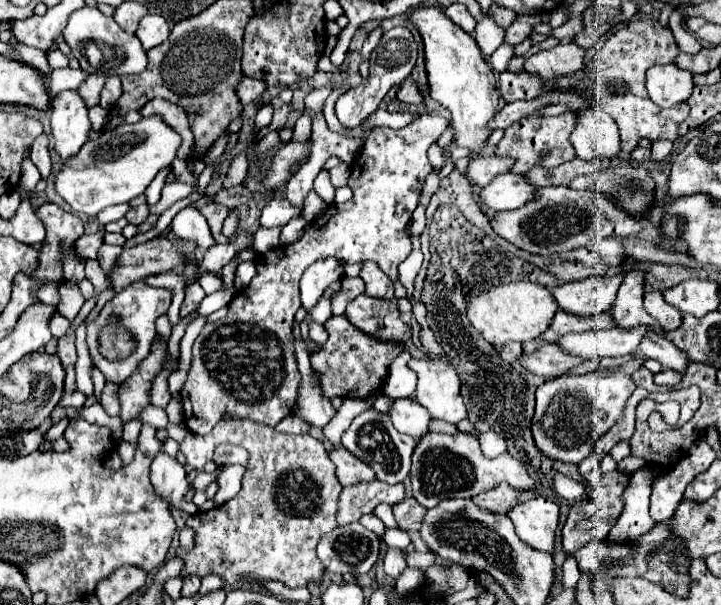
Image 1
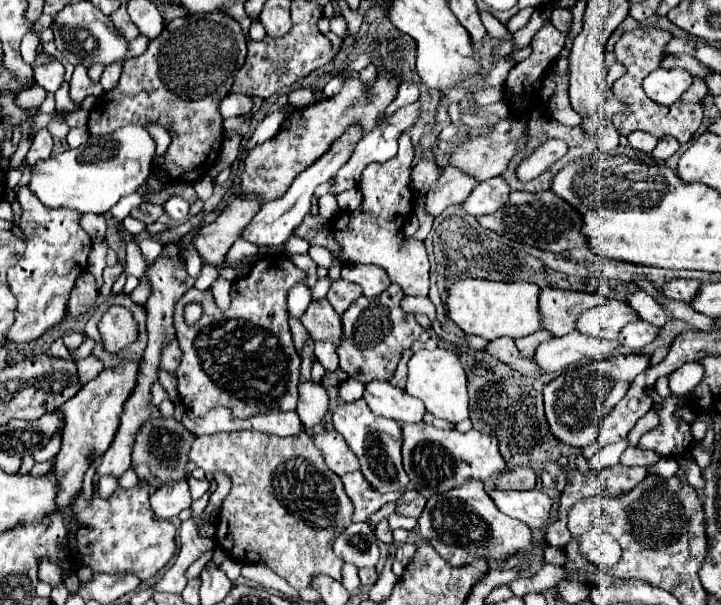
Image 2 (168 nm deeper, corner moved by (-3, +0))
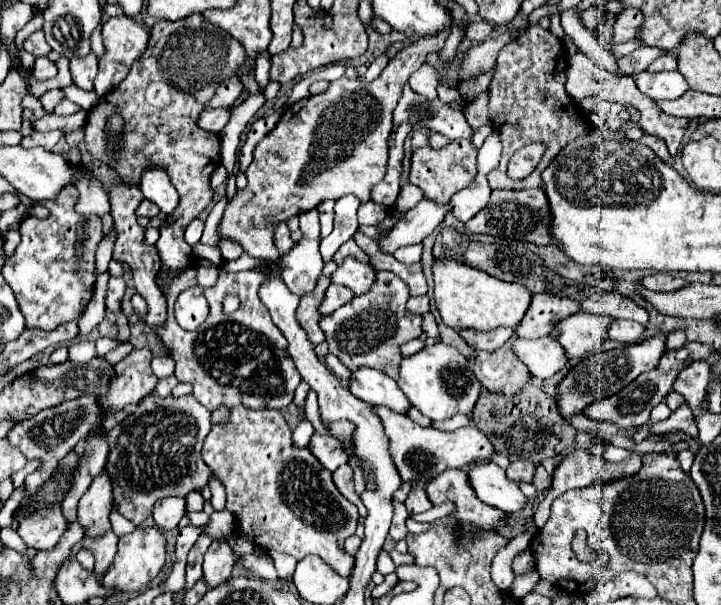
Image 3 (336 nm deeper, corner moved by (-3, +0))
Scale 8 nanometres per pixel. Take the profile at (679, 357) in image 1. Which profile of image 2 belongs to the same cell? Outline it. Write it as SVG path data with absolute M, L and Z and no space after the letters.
M634 321L634 323L628 323L626 327L622 327L618 341L620 341L620 345L638 351L644 345L648 345L652 339L656 339L656 335L658 335L658 329L654 325L650 325L646 321Z

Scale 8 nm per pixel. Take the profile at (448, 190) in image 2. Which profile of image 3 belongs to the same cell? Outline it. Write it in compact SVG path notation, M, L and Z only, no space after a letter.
M422 199L414 209L410 209L402 221L398 221L392 229L392 233L380 243L380 249L386 253L394 253L402 245L420 243L424 237L428 237L444 219L444 215L450 211L450 203L434 203L434 199Z

